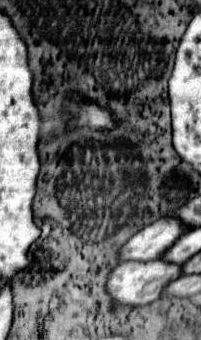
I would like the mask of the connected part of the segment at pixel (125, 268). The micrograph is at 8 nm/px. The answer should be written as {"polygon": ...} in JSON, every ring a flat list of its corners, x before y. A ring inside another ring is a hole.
{"polygon":[[128,261,116,265,106,283,108,295,122,307,144,307,154,303,164,287,178,279,180,265,162,261]]}

